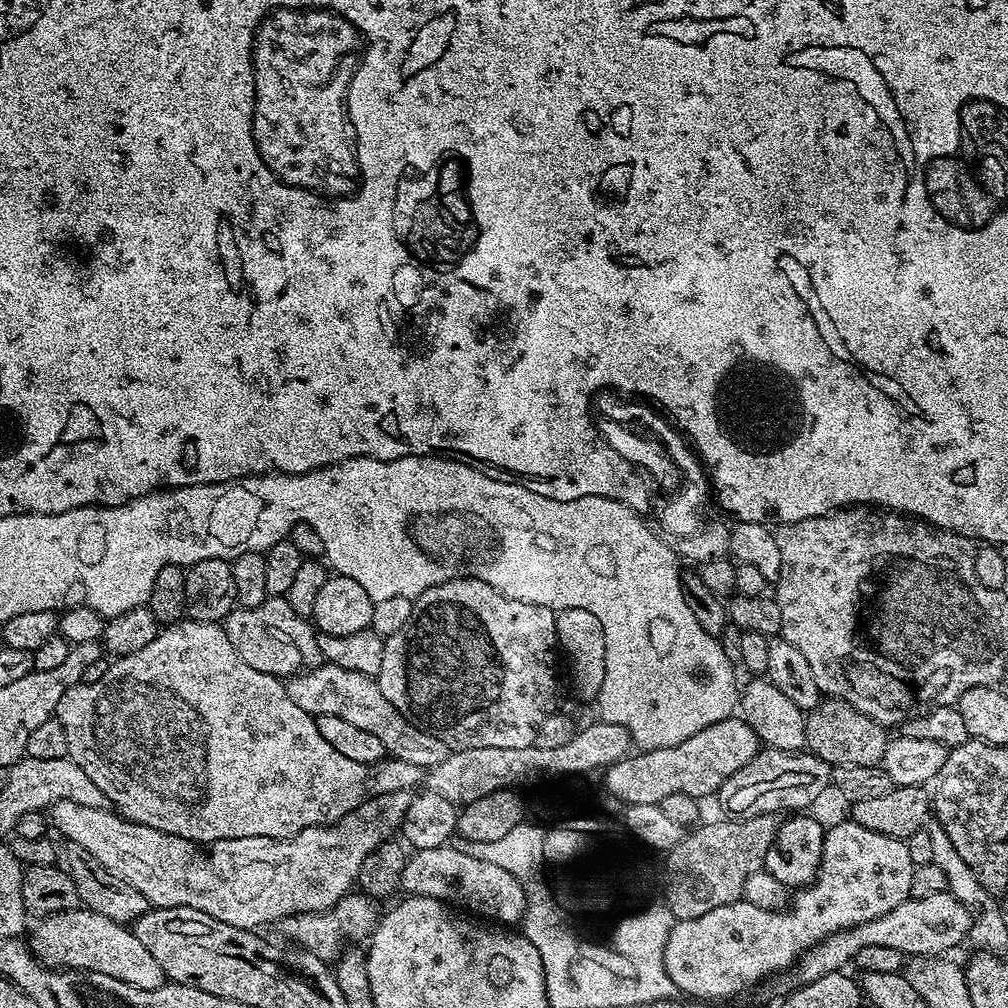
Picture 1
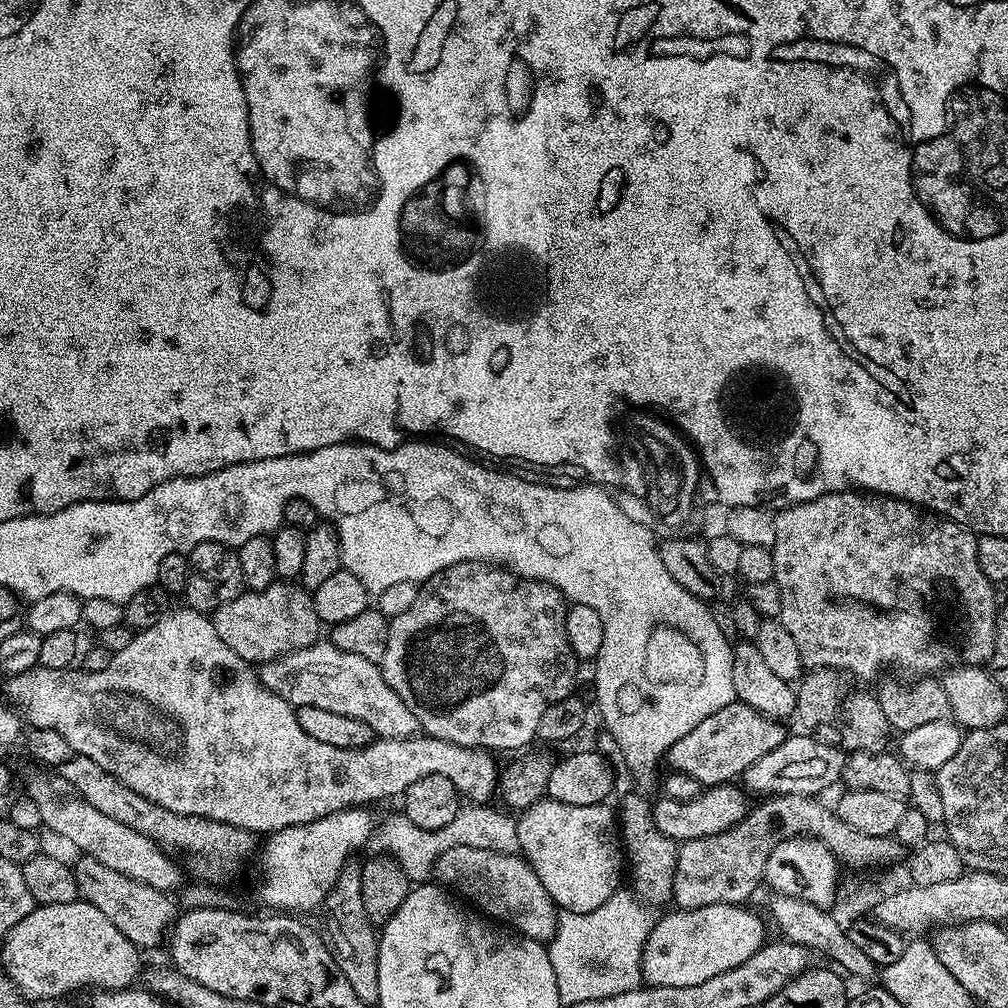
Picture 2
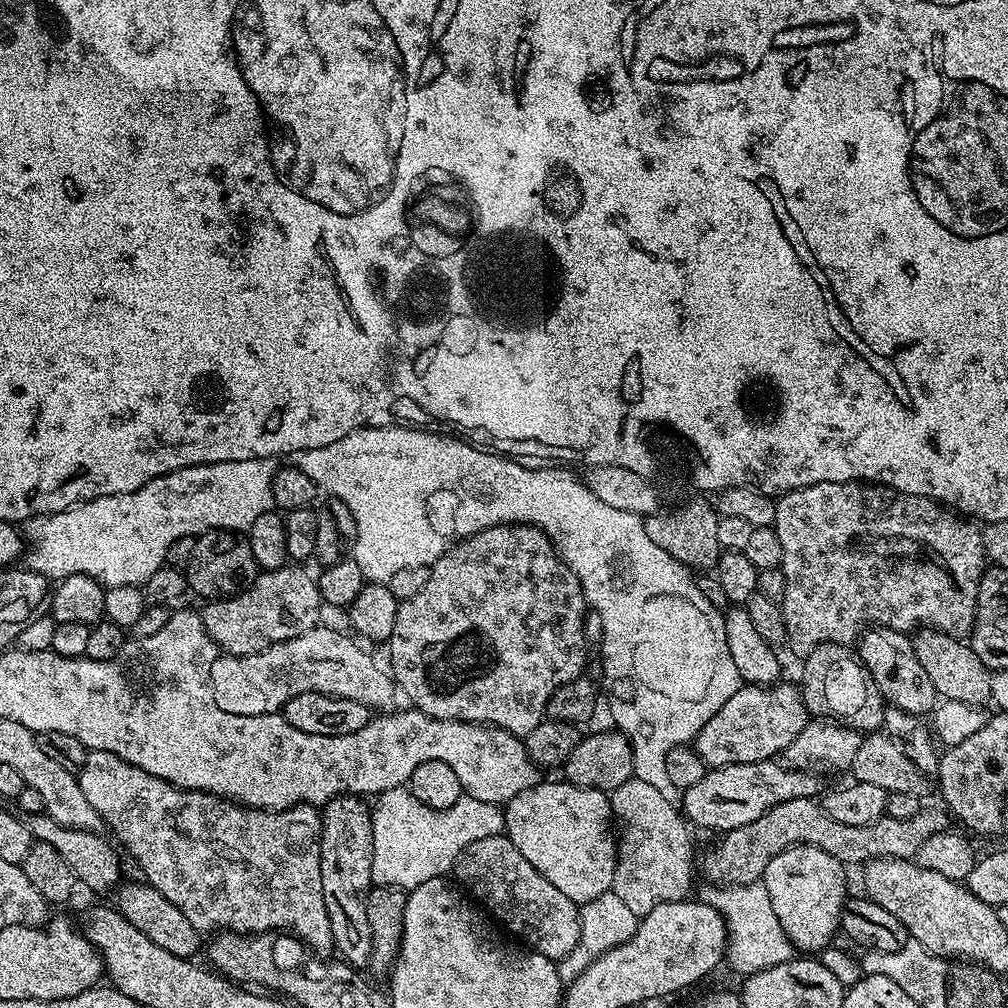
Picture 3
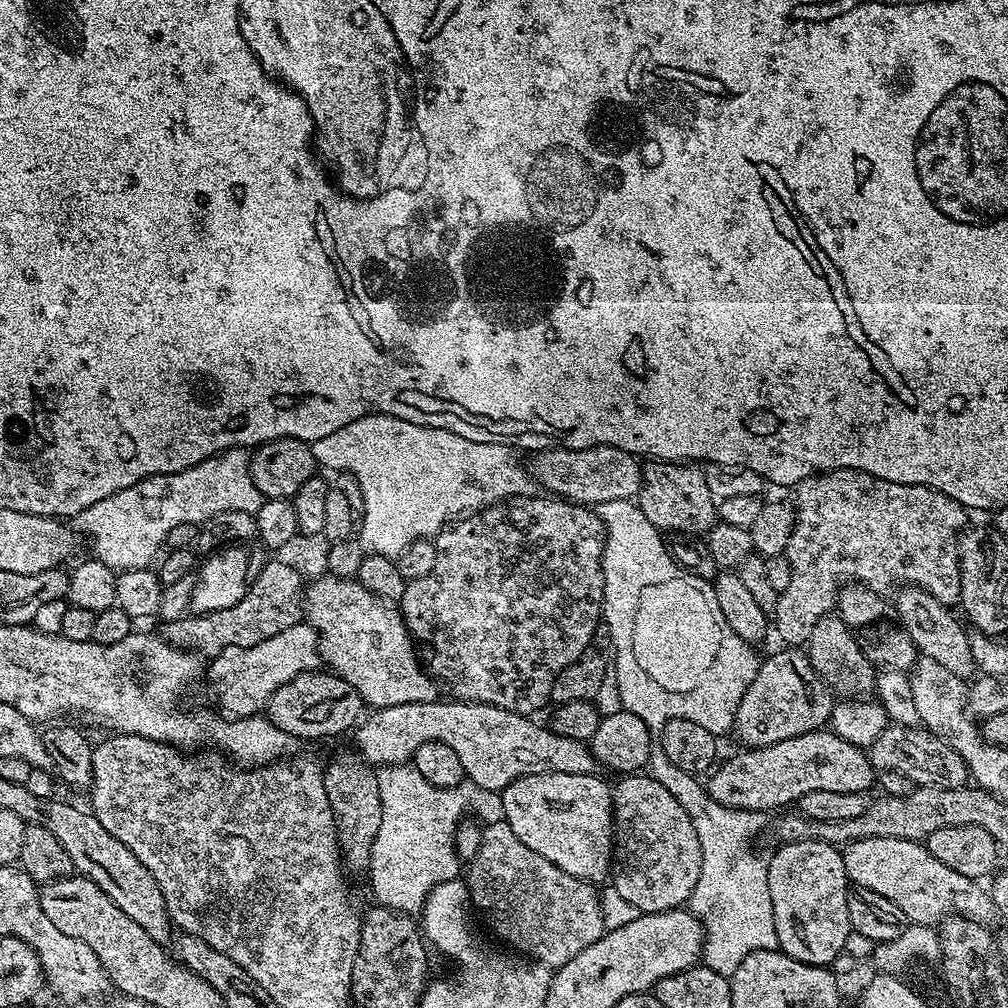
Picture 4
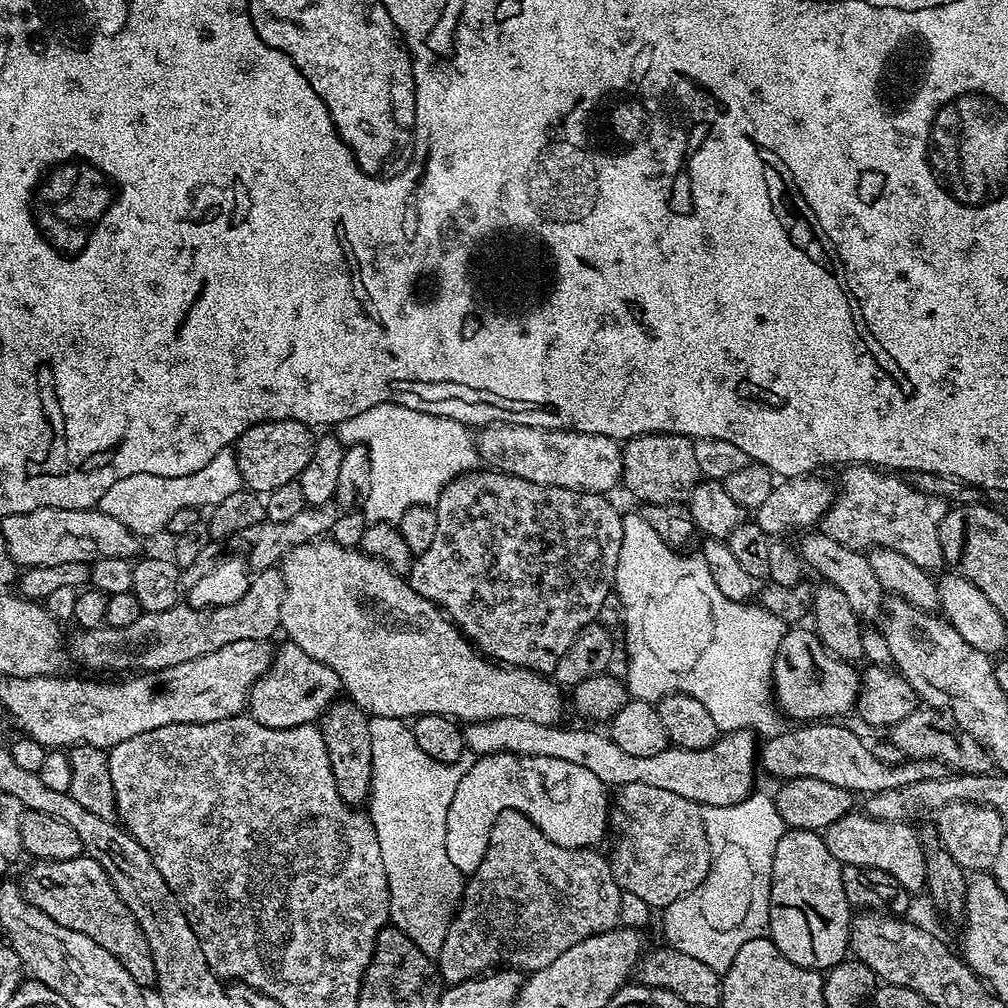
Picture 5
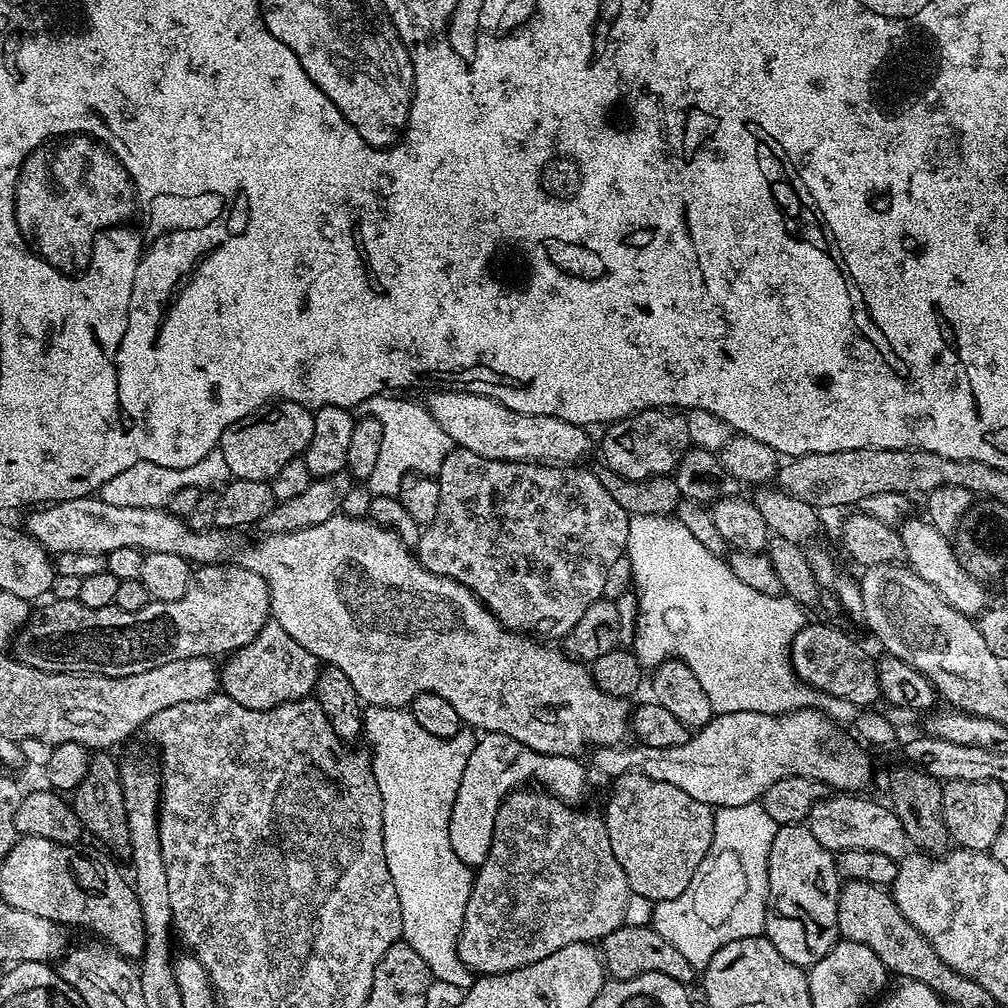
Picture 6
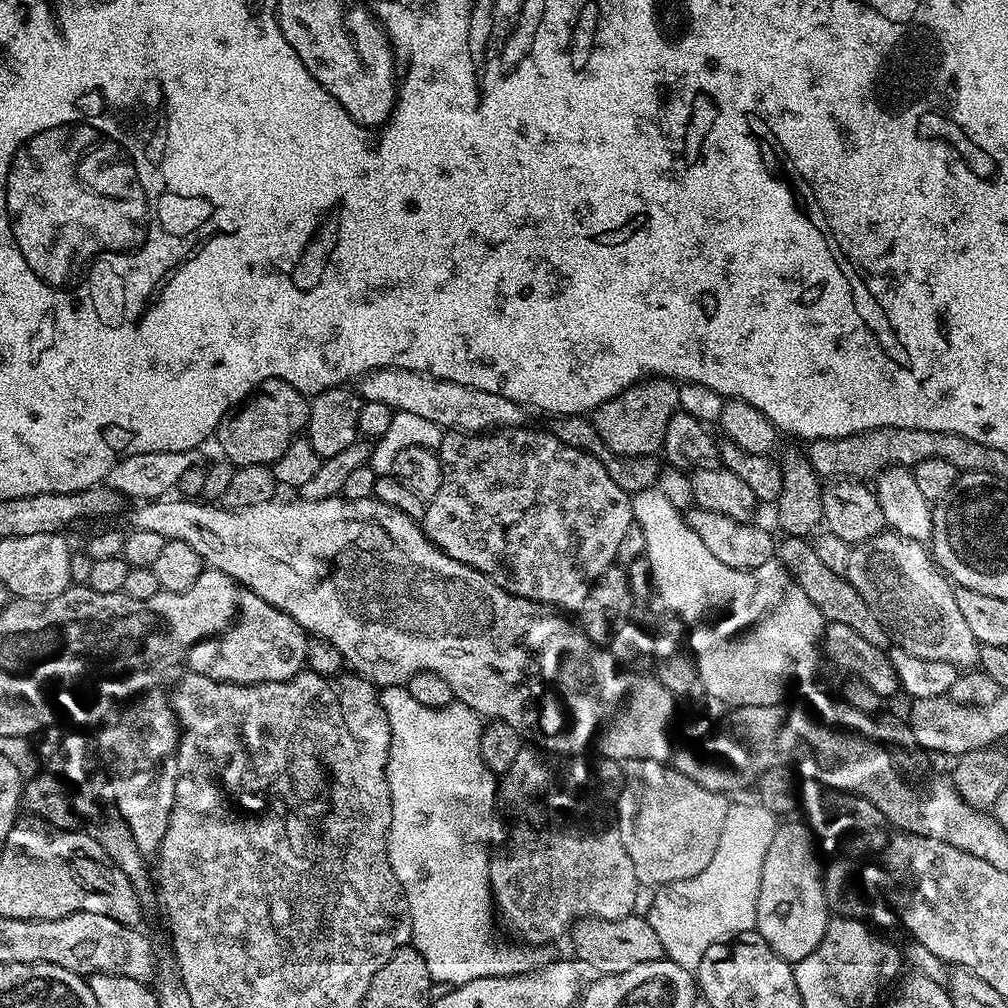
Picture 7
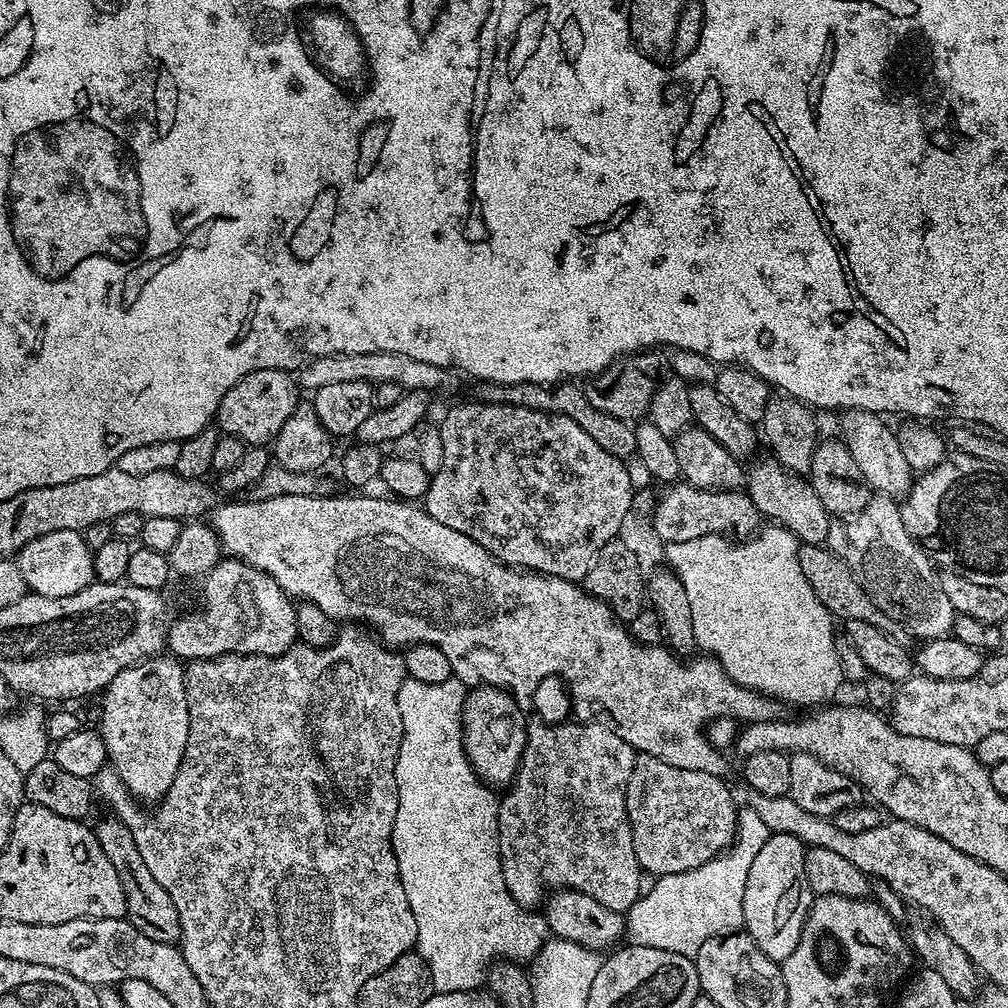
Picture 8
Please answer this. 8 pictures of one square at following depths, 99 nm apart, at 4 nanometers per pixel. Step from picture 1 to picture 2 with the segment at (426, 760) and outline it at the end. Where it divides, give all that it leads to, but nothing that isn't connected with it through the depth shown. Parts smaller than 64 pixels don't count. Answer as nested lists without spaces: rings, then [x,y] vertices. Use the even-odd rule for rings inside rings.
[[[317,642],[259,665],[258,679],[295,709],[319,706],[334,714],[346,714],[346,718],[358,718],[382,740],[410,740],[421,731],[414,714],[410,714],[410,706],[390,690],[377,661],[338,650],[330,642]]]

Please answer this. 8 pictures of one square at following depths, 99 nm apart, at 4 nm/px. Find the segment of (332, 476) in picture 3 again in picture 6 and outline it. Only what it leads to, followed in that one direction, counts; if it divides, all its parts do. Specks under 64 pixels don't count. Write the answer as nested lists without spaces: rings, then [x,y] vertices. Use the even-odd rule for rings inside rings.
[[[400,394],[371,396],[362,406],[363,415],[374,416],[382,422],[382,450],[374,465],[374,474],[366,481],[366,487],[373,496],[396,496],[400,484],[409,474],[435,477],[439,473],[446,454],[452,451],[452,439],[434,422],[423,403],[403,400]],[[642,514],[641,516],[633,515],[628,521],[628,546],[626,549],[626,564],[632,567],[632,584],[637,596],[638,614],[637,628],[634,634],[631,651],[636,653],[637,660],[645,669],[651,670],[656,668],[663,660],[671,660],[673,658],[686,662],[686,666],[690,666],[690,670],[694,670],[694,678],[698,678],[698,682],[702,685],[702,690],[706,690],[706,698],[710,698],[710,706],[713,713],[722,712],[741,712],[742,710],[750,710],[758,714],[774,714],[780,716],[783,712],[796,712],[799,708],[817,707],[821,710],[827,710],[829,713],[836,714],[839,708],[842,708],[842,702],[836,696],[827,696],[826,693],[820,692],[816,688],[810,688],[807,684],[802,683],[796,676],[796,671],[792,668],[792,643],[798,634],[798,630],[804,627],[806,617],[804,617],[805,609],[797,604],[791,596],[777,594],[762,594],[762,590],[754,590],[754,586],[746,586],[746,582],[742,582],[742,578],[738,578],[728,567],[727,563],[721,557],[713,554],[710,550],[706,550],[706,546],[702,546],[702,542],[698,542],[698,538],[694,538],[694,534],[690,534],[690,530],[686,530],[686,526],[682,526],[682,522],[673,518],[671,515],[652,515]]]

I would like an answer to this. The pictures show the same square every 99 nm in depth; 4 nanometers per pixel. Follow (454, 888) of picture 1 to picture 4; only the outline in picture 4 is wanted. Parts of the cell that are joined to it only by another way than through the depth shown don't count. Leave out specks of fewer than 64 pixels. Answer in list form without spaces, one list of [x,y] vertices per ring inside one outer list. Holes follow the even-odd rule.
[[[505,819],[494,820],[483,825],[478,850],[474,854],[474,858],[467,861],[466,864],[466,883],[468,893],[472,896],[473,909],[475,909],[479,915],[480,912],[484,915],[485,922],[492,927],[493,934],[497,936],[495,939],[499,941],[501,945],[507,946],[511,951],[528,957],[529,960],[542,962],[547,968],[555,970],[563,966],[566,962],[570,962],[570,958],[576,957],[577,954],[582,954],[582,950],[586,950],[586,946],[598,942],[598,938],[603,936],[606,931],[606,921],[602,918],[600,892],[597,891],[597,889],[592,889],[595,887],[593,887],[589,881],[574,878],[570,874],[566,874],[566,870],[558,870],[558,866],[554,866],[554,862],[546,862],[546,858],[542,858],[542,854],[534,854],[534,850],[530,850],[530,846],[525,846],[525,844],[518,839],[518,834],[514,834],[514,830],[510,830],[508,821]]]

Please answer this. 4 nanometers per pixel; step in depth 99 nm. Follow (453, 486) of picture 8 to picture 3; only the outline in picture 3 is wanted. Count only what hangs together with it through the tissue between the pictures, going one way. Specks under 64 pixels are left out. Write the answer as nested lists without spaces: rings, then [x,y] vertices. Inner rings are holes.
[[[502,524],[499,528],[487,528],[478,534],[468,537],[452,545],[431,565],[426,586],[414,594],[414,598],[399,601],[400,609],[394,618],[394,630],[392,637],[386,642],[386,648],[392,655],[392,668],[390,675],[399,691],[409,700],[411,707],[417,712],[425,712],[430,718],[439,720],[461,720],[467,724],[491,724],[493,728],[501,728],[510,734],[521,738],[528,736],[534,726],[545,719],[548,711],[548,703],[558,690],[567,683],[583,677],[584,663],[588,660],[588,647],[590,641],[584,635],[584,591],[578,582],[578,578],[572,572],[559,570],[552,572],[552,560],[554,561],[554,549],[552,541],[535,526],[527,524]]]

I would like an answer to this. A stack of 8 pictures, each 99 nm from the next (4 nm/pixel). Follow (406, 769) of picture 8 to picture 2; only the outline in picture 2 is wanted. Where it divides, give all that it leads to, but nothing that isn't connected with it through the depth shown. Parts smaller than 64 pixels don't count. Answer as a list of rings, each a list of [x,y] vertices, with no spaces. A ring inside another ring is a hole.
[[[464,806],[459,814],[446,826],[431,832],[422,830],[410,822],[410,818],[403,814],[388,816],[384,821],[379,821],[374,832],[375,843],[380,843],[379,851],[383,855],[391,856],[397,860],[409,880],[413,882],[424,882],[433,875],[436,859],[446,850],[454,846],[474,846],[478,850],[494,850],[495,852],[506,852],[516,854],[520,852],[518,830],[516,820],[508,817],[505,811],[492,808],[493,806]]]

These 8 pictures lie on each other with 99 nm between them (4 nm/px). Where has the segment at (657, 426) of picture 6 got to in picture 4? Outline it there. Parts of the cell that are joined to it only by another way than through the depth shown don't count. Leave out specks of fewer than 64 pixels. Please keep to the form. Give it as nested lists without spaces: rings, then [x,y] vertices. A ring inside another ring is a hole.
[[[652,460],[642,469],[643,484],[638,503],[642,514],[646,514],[646,518],[650,518],[652,525],[661,533],[681,532],[680,536],[684,538],[700,538],[717,523],[718,501],[710,494],[703,471],[695,463]]]

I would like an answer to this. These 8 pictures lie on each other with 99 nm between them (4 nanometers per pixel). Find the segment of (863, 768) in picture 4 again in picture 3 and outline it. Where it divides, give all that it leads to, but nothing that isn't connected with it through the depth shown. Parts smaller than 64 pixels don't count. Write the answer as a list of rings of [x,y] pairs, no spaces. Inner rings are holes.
[[[776,758],[708,768],[702,782],[698,782],[693,788],[683,789],[682,812],[689,825],[697,829],[709,828],[715,834],[723,834],[738,826],[746,826],[746,822],[754,822],[754,818],[762,818],[766,810],[782,802],[790,802],[790,798],[819,797],[822,787],[820,788],[816,774],[812,770],[789,768]]]

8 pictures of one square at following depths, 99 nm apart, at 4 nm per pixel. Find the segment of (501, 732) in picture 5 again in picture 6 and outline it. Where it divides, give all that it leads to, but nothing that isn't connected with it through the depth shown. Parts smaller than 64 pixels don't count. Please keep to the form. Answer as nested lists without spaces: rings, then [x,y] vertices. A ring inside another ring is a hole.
[[[813,706],[810,708],[799,708],[796,712],[783,712],[780,716],[774,714],[758,714],[750,710],[742,710],[741,712],[722,712],[713,715],[712,721],[706,726],[693,731],[688,742],[682,746],[669,747],[653,747],[643,743],[637,743],[637,748],[628,748],[629,746],[617,746],[614,748],[598,748],[591,753],[592,760],[596,763],[596,768],[602,775],[607,778],[615,778],[626,774],[627,772],[641,772],[646,774],[646,778],[657,780],[658,782],[670,782],[670,786],[678,786],[678,790],[682,790],[685,794],[690,794],[690,798],[698,798],[698,802],[706,802],[713,808],[725,808],[726,806],[746,806],[747,804],[755,804],[766,794],[766,790],[770,790],[770,786],[774,786],[774,782],[778,782],[782,778],[790,778],[791,776],[805,776],[806,778],[814,778],[818,782],[828,785],[829,789],[835,790],[840,794],[856,794],[864,788],[872,780],[872,760],[864,753],[865,745],[857,742],[853,737],[847,736],[838,725],[832,720],[831,715],[825,714],[821,709]]]

